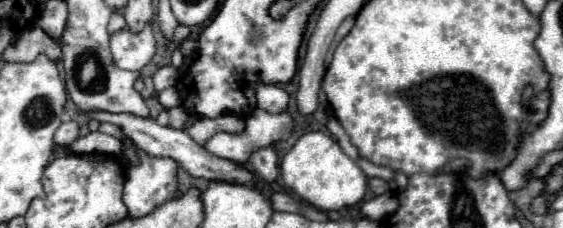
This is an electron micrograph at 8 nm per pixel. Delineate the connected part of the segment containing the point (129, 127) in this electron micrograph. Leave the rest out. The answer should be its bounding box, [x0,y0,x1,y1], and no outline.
[90,112,254,184]

